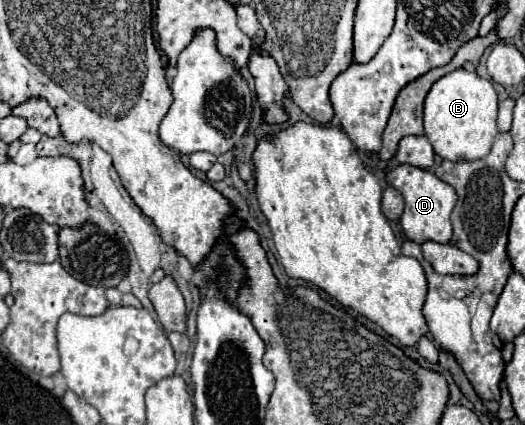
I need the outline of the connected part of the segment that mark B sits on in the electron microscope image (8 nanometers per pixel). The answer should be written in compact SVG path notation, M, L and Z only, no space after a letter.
M456 69L442 79L438 79L426 95L424 101L424 135L434 147L434 153L448 161L476 161L490 153L492 141L498 135L496 129L496 113L498 113L498 93L494 91L488 79L482 79L474 71Z

